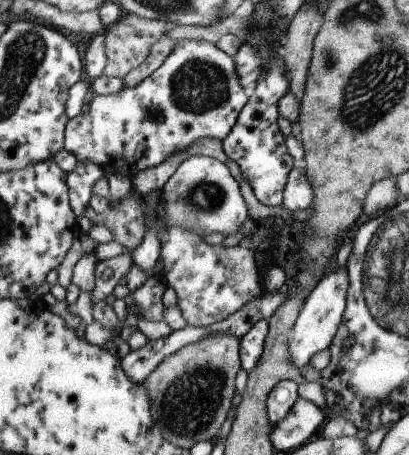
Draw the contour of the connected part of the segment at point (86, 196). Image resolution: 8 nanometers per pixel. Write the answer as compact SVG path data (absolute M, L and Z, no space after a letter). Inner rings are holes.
M80 162L76 171L69 174L67 181L70 190L71 206L78 217L86 213L91 205L93 187L100 178L107 176L107 171L92 162Z

